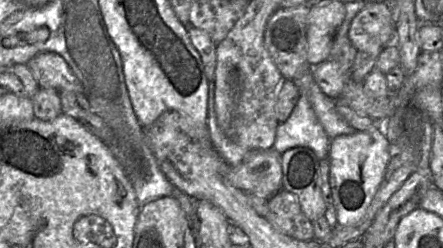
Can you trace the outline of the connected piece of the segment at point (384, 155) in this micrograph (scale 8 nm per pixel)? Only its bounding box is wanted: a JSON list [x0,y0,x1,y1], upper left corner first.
[329,127,393,226]

